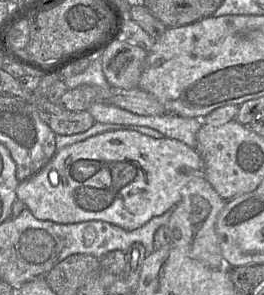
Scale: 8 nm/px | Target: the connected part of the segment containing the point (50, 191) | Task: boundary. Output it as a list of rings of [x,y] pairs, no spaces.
[[[117,130],[107,131],[91,136],[83,141],[68,145],[58,150],[50,161],[30,178],[20,182],[16,189],[17,199],[22,201],[26,208],[39,220],[53,221],[60,224],[79,223],[89,220],[101,220],[112,223],[126,231],[132,231],[146,224],[153,217],[164,214],[168,209],[173,209],[181,200],[183,188],[195,175],[203,175],[203,160],[195,148],[185,143],[170,138],[154,138],[137,131]]]

